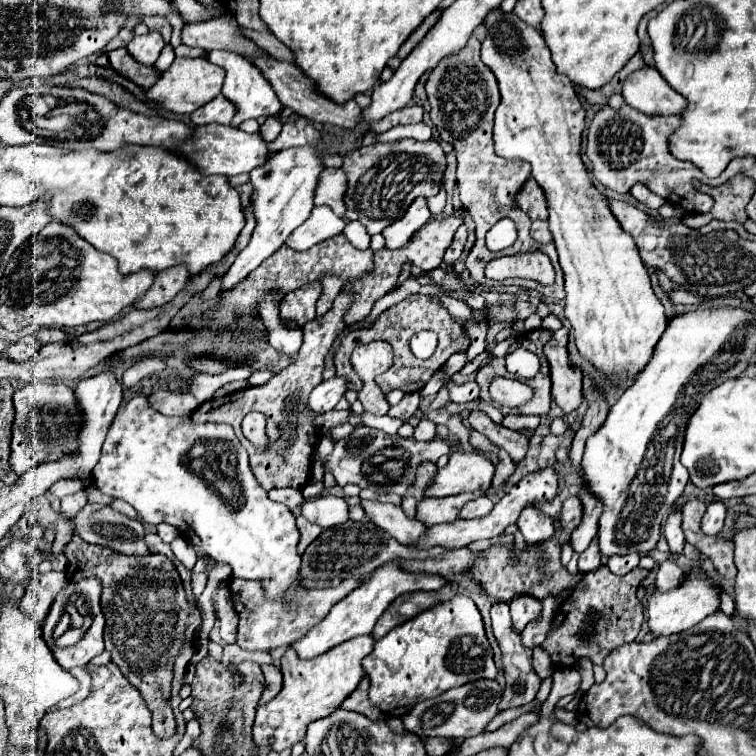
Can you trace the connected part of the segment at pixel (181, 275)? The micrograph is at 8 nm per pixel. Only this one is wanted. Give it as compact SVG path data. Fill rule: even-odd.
M176 265L176 267L170 267L162 273L158 273L154 277L154 283L152 287L148 289L148 293L144 293L144 297L140 297L138 301L132 303L134 309L154 309L154 307L160 307L160 305L166 305L168 301L172 301L178 291L186 285L190 273L186 271L184 265Z

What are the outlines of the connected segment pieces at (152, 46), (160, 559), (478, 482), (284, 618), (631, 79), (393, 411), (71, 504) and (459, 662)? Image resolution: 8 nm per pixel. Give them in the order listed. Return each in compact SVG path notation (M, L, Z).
M150 31L146 35L136 35L128 45L126 51L140 63L140 65L154 65L154 61L158 59L160 51L164 49L164 39L160 33Z
M72 537L64 555L68 559L68 577L94 575L102 581L102 611L106 617L104 643L112 655L112 663L116 663L124 677L142 693L152 713L152 731L164 739L172 737L176 731L170 709L172 663L182 643L194 641L202 627L200 611L184 599L178 571L164 555L122 555L108 547L90 545L80 537Z
M456 451L450 455L450 461L444 469L438 469L432 485L426 489L428 497L450 497L456 493L488 489L492 483L494 467L492 463L478 455Z
M348 577L348 581L342 581L338 587L330 589L292 589L288 593L288 601L268 601L260 589L260 581L254 579L230 579L230 593L234 601L234 609L238 613L238 633L236 641L240 647L250 651L270 651L282 645L290 645L296 639L304 637L316 623L320 623L326 613L336 605L340 599L344 599L352 589L358 587L362 577Z
M646 65L624 79L622 97L628 105L648 115L678 115L684 109L686 99L676 93L660 73Z
M406 393L404 399L402 399L398 405L390 407L388 415L390 415L390 417L400 417L404 423L408 423L408 419L410 419L410 417L414 415L414 411L418 409L418 401L420 401L420 393Z
M78 491L74 495L68 495L62 499L62 515L64 517L74 517L84 505L88 503L88 497L86 497L86 491Z
M460 593L452 601L442 601L386 633L374 643L374 651L362 661L362 667L370 677L368 697L372 705L380 707L388 717L402 717L418 701L452 687L496 677L492 647L486 639L480 611L470 597Z

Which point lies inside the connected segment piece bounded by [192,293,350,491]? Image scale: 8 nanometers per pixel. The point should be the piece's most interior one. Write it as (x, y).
(284, 399)

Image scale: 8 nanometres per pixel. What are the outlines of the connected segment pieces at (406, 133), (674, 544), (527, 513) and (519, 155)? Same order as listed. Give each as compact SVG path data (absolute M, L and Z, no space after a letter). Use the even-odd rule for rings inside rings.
M416 123L416 125L400 125L400 127L394 127L382 135L376 135L376 141L378 143L388 143L388 141L396 141L396 139L402 139L402 137L412 137L412 139L420 139L420 141L426 141L430 139L430 127L426 123Z
M676 507L676 511L668 517L668 521L664 523L664 537L670 545L670 553L672 555L682 555L682 549L684 549L684 533L682 533L682 527L680 527L680 507Z
M528 505L528 509L524 509L524 513L520 513L516 525L522 533L522 527L530 523L530 535L524 535L524 541L528 545L534 543L542 543L546 539L550 539L554 535L554 525L552 525L552 517L548 517L544 511L540 511L534 505Z
M500 7L492 9L492 13L484 17L484 25L486 39L482 41L480 55L484 65L488 65L496 75L502 95L494 121L494 147L500 157L528 161L532 165L532 177L544 189L550 213L548 223L560 255L560 267L564 271L566 319L574 327L578 351L604 375L618 379L634 375L650 361L652 349L668 325L668 317L664 305L656 299L650 287L650 277L636 251L634 239L620 229L616 217L608 209L606 197L594 187L592 177L586 173L586 167L580 159L580 135L586 127L586 113L570 79L554 71L550 51L534 27L520 21L514 13L504 13Z

